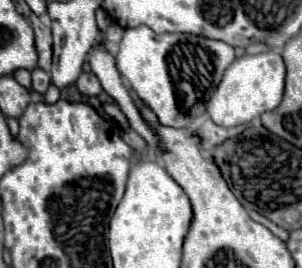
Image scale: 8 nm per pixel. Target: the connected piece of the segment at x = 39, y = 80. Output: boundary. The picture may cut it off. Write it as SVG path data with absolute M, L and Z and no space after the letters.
M35 67L35 69L33 69L33 83L31 83L33 91L37 91L37 93L41 93L41 95L43 95L43 93L47 91L49 83L51 83L49 73L45 73L45 71L41 71L39 67Z

